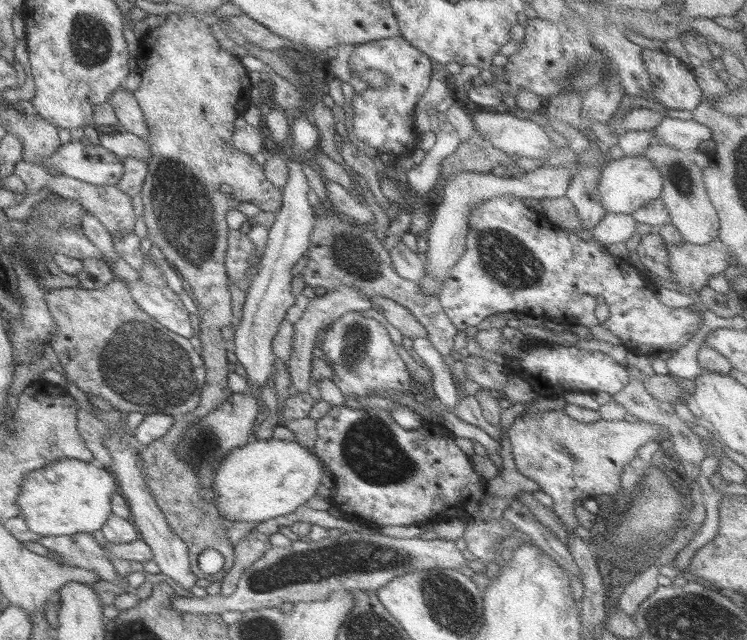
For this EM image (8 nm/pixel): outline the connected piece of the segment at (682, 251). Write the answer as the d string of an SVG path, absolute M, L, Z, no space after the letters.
M717 239L705 245L665 245L667 268L673 274L671 282L677 291L691 298L707 285L713 275L722 273L729 267L727 248Z

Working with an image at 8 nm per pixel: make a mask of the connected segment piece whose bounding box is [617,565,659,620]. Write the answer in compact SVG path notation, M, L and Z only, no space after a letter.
M650 565L639 572L625 584L623 591L619 594L617 606L632 620L632 614L638 604L649 596L657 587L657 567Z

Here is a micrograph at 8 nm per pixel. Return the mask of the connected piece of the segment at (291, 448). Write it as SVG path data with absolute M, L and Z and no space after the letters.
M273 438L250 440L230 450L216 466L211 483L216 496L213 506L229 525L234 521L260 523L284 518L316 494L323 476L323 465L321 459L295 441Z

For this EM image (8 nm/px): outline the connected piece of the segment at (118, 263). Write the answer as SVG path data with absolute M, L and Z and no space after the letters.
M147 237L140 239L139 251L141 251L141 257L143 257L141 268L139 268L139 270L133 270L133 268L129 268L121 258L117 257L117 260L111 262L108 266L111 278L123 280L123 283L127 285L127 291L129 291L129 295L131 295L131 299L133 299L135 305L137 305L143 313L147 314L149 318L163 327L163 329L169 330L171 333L177 334L182 338L189 339L193 336L193 329L191 329L187 310L182 306L178 296L166 285L166 280L160 268L153 268L146 260L147 252L151 247L152 245L147 240Z

